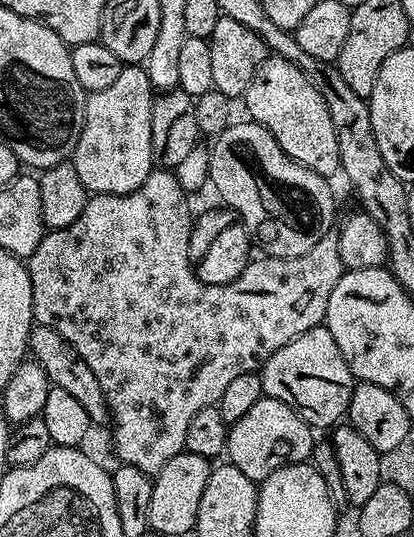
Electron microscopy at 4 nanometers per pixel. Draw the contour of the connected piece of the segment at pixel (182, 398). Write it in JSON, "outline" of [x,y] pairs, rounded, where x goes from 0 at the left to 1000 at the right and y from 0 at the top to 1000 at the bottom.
{"outline":[[[406,315],[370,317],[365,326],[343,337],[333,352],[302,363],[222,363],[210,372],[196,400],[169,421],[145,428],[118,428],[109,436],[77,477],[63,482],[72,531],[77,533],[77,592],[94,607],[130,613],[155,629],[198,672],[217,680],[227,702],[237,702],[237,717],[246,717],[246,732],[261,749],[261,771],[268,786],[280,786],[271,803],[271,818],[280,823],[280,847],[292,864],[345,877],[367,888],[401,866],[423,847],[444,840],[449,821],[449,791],[459,791],[459,777],[500,758],[529,752],[546,717],[565,709],[565,702],[585,702],[597,691],[626,693],[638,674],[681,642],[710,635],[729,620],[754,609],[783,601],[787,568],[797,561],[797,546],[807,546],[807,531],[831,514],[836,499],[826,493],[826,479],[816,479],[816,449],[809,436],[795,434],[739,471],[708,482],[662,482],[655,479],[611,480],[594,503],[565,523],[541,534],[510,534],[473,516],[471,503],[444,505],[444,430],[435,430],[435,393],[457,385],[449,358],[435,348],[423,324]]]}

